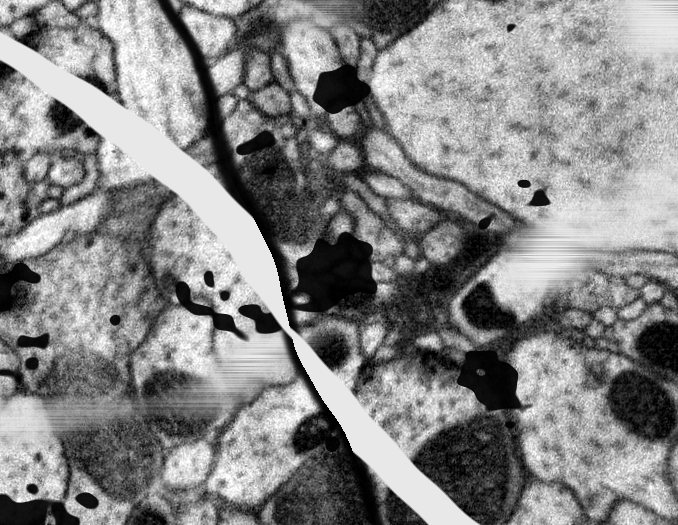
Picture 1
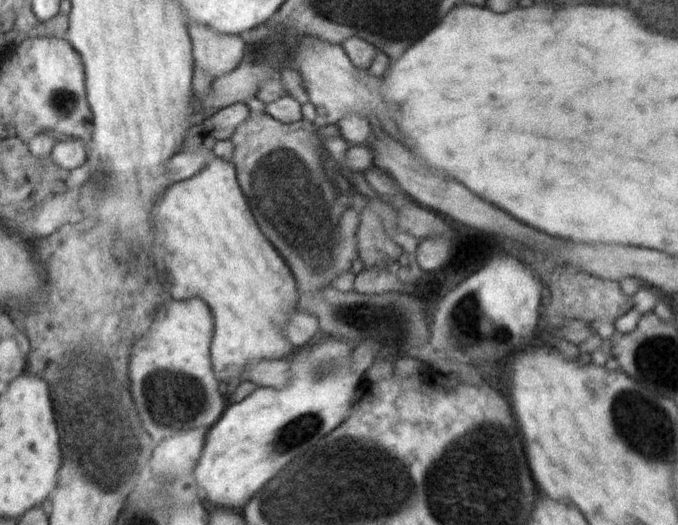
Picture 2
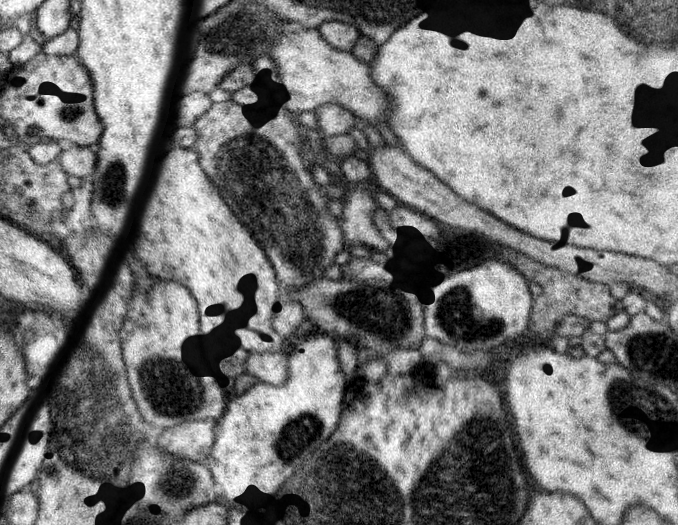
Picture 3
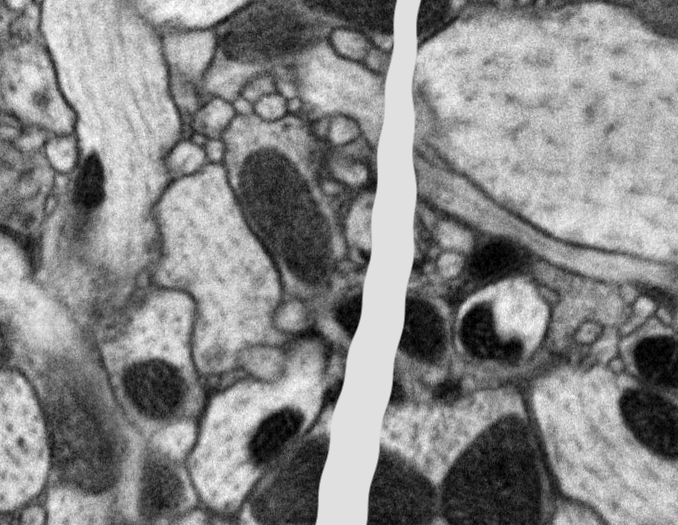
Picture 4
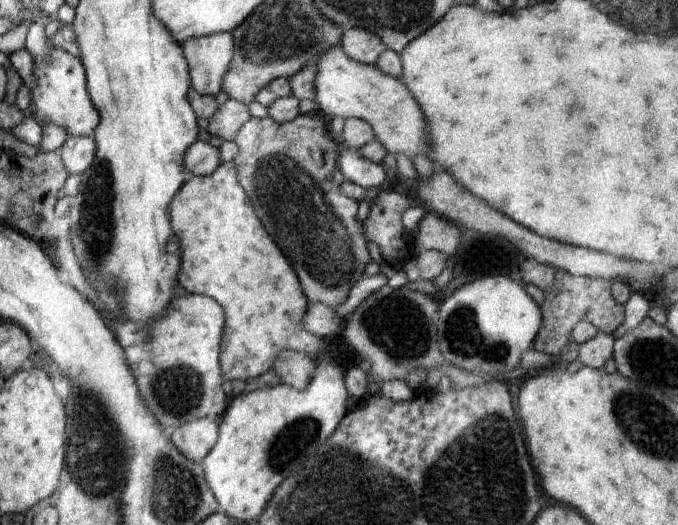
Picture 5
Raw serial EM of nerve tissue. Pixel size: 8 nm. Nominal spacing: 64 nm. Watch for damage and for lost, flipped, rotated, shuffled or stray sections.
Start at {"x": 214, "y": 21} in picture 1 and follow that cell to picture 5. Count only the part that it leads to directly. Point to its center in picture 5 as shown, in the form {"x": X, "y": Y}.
{"x": 209, "y": 57}

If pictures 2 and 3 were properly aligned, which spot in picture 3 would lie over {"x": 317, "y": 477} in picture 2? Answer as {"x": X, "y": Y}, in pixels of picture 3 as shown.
{"x": 323, "y": 484}

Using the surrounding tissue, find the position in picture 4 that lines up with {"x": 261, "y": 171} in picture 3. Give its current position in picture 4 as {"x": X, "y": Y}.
{"x": 277, "y": 186}

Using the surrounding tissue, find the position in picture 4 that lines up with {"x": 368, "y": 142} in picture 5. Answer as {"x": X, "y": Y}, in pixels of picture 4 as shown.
{"x": 354, "y": 140}

